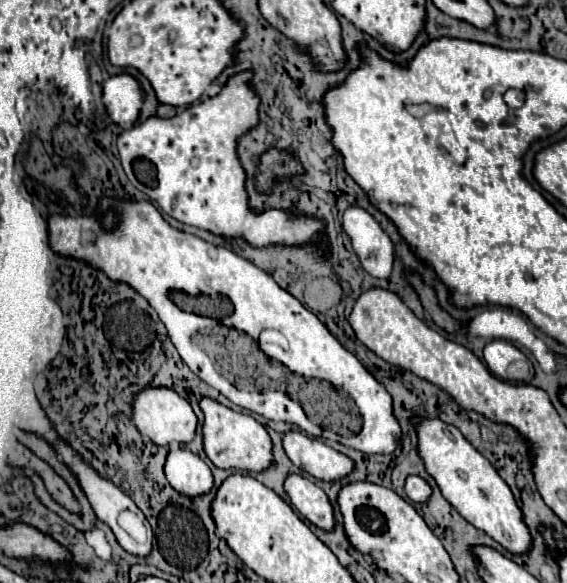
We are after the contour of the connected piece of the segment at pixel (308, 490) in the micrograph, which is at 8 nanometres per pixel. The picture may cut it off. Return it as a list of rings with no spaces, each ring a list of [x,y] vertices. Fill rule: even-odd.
[[[289,474],[283,484],[291,504],[315,526],[323,530],[331,530],[335,524],[333,518],[333,506],[327,498],[327,494],[315,486],[309,478],[301,474]]]

